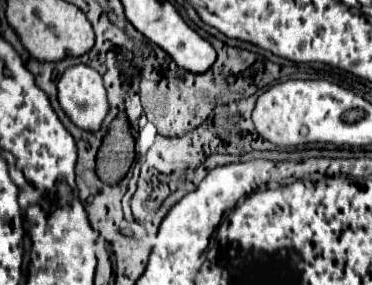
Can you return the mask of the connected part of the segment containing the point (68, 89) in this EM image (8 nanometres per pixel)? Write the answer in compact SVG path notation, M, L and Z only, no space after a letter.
M73 65L65 69L59 83L59 103L69 119L85 129L97 131L107 115L107 97L101 75L89 65Z

